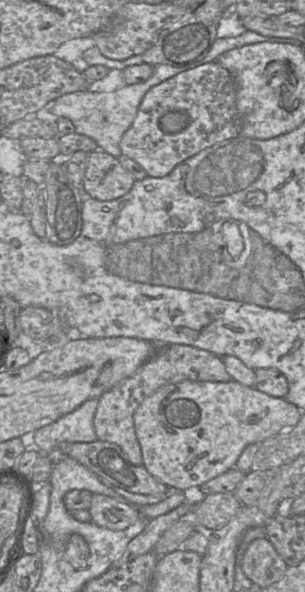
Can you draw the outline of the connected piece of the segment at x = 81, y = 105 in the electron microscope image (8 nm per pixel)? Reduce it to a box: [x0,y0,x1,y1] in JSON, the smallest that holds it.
[50,62,197,158]

